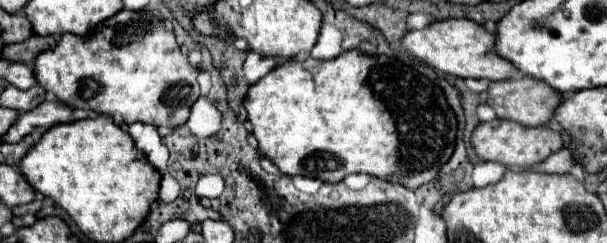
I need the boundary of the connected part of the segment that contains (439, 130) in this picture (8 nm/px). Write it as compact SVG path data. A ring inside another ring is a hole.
M343 52L341 56L327 60L327 62L321 62L315 58L297 60L297 62L287 60L285 64L273 68L267 76L263 76L259 82L255 82L249 88L249 92L243 100L243 106L247 110L247 120L253 126L253 136L257 138L257 150L267 160L271 160L279 168L281 174L287 174L287 176L309 176L309 178L319 178L323 182L337 182L337 180L341 182L347 174L363 172L363 174L375 176L379 180L385 180L391 184L401 184L405 188L415 190L421 184L427 184L437 176L439 168L449 160L449 156L453 154L453 146L455 146L457 122L455 122L455 114L451 112L451 108L445 102L443 92L433 82L429 82L425 76L415 72L411 66L403 64L397 58L387 58L387 56L365 56L363 52Z

